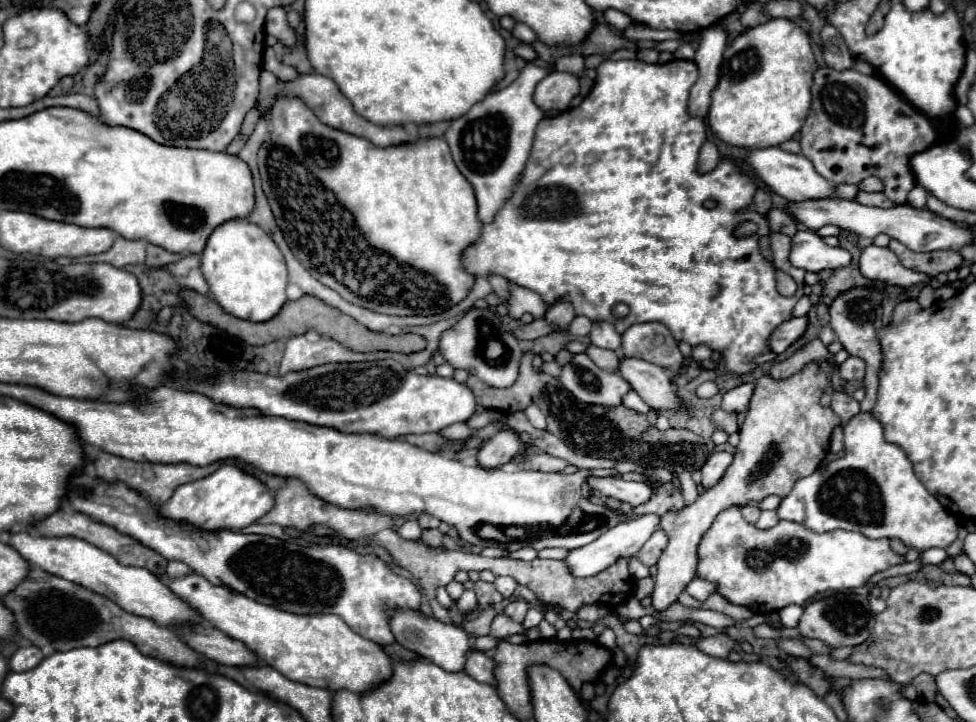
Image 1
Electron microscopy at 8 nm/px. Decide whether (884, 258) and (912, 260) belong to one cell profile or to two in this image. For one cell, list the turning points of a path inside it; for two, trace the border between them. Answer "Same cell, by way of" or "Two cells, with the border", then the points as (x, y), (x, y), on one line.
Two cells, with the border (888, 247), (895, 252), (899, 257), (899, 262), (905, 268), (930, 277)

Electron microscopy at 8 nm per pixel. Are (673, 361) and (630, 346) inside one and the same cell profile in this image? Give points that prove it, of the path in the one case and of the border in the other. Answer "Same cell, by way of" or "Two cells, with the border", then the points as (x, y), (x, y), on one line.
Same cell, by way of (651, 353)

